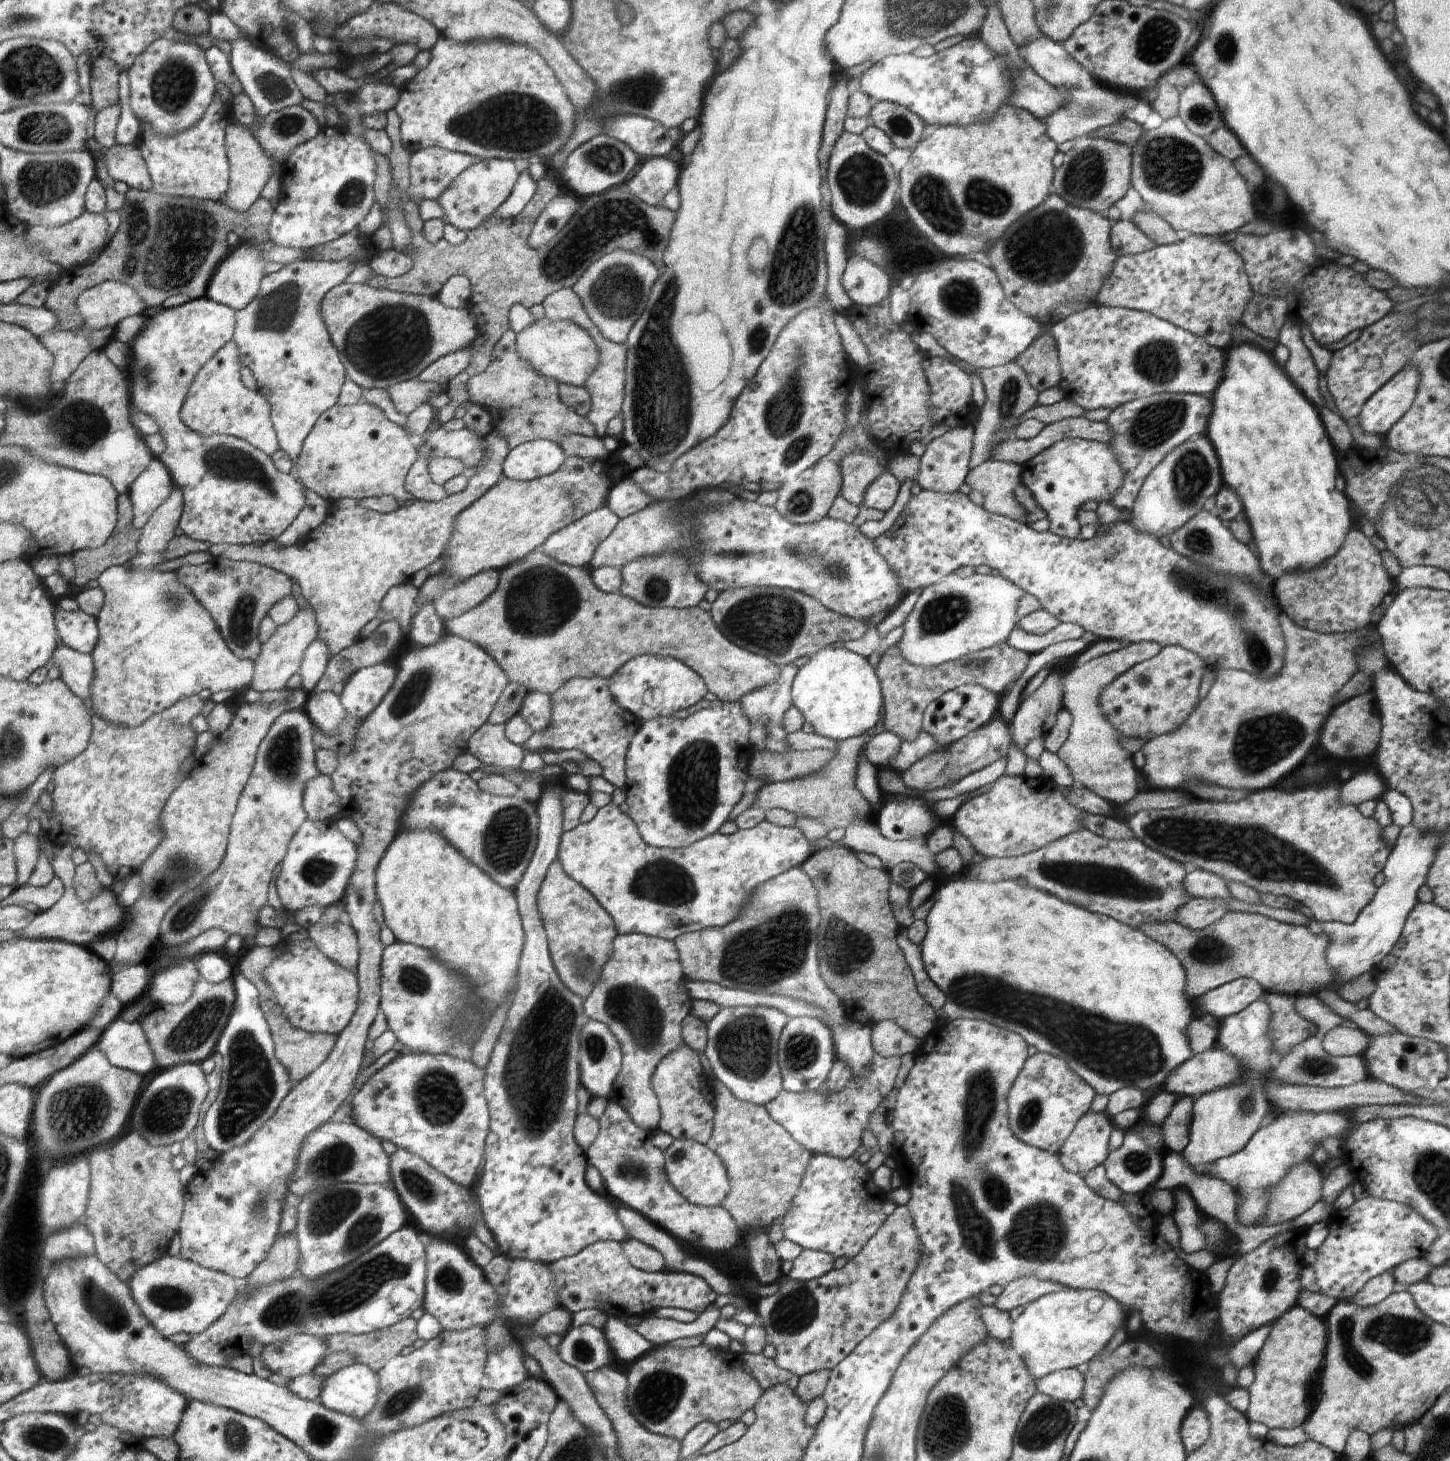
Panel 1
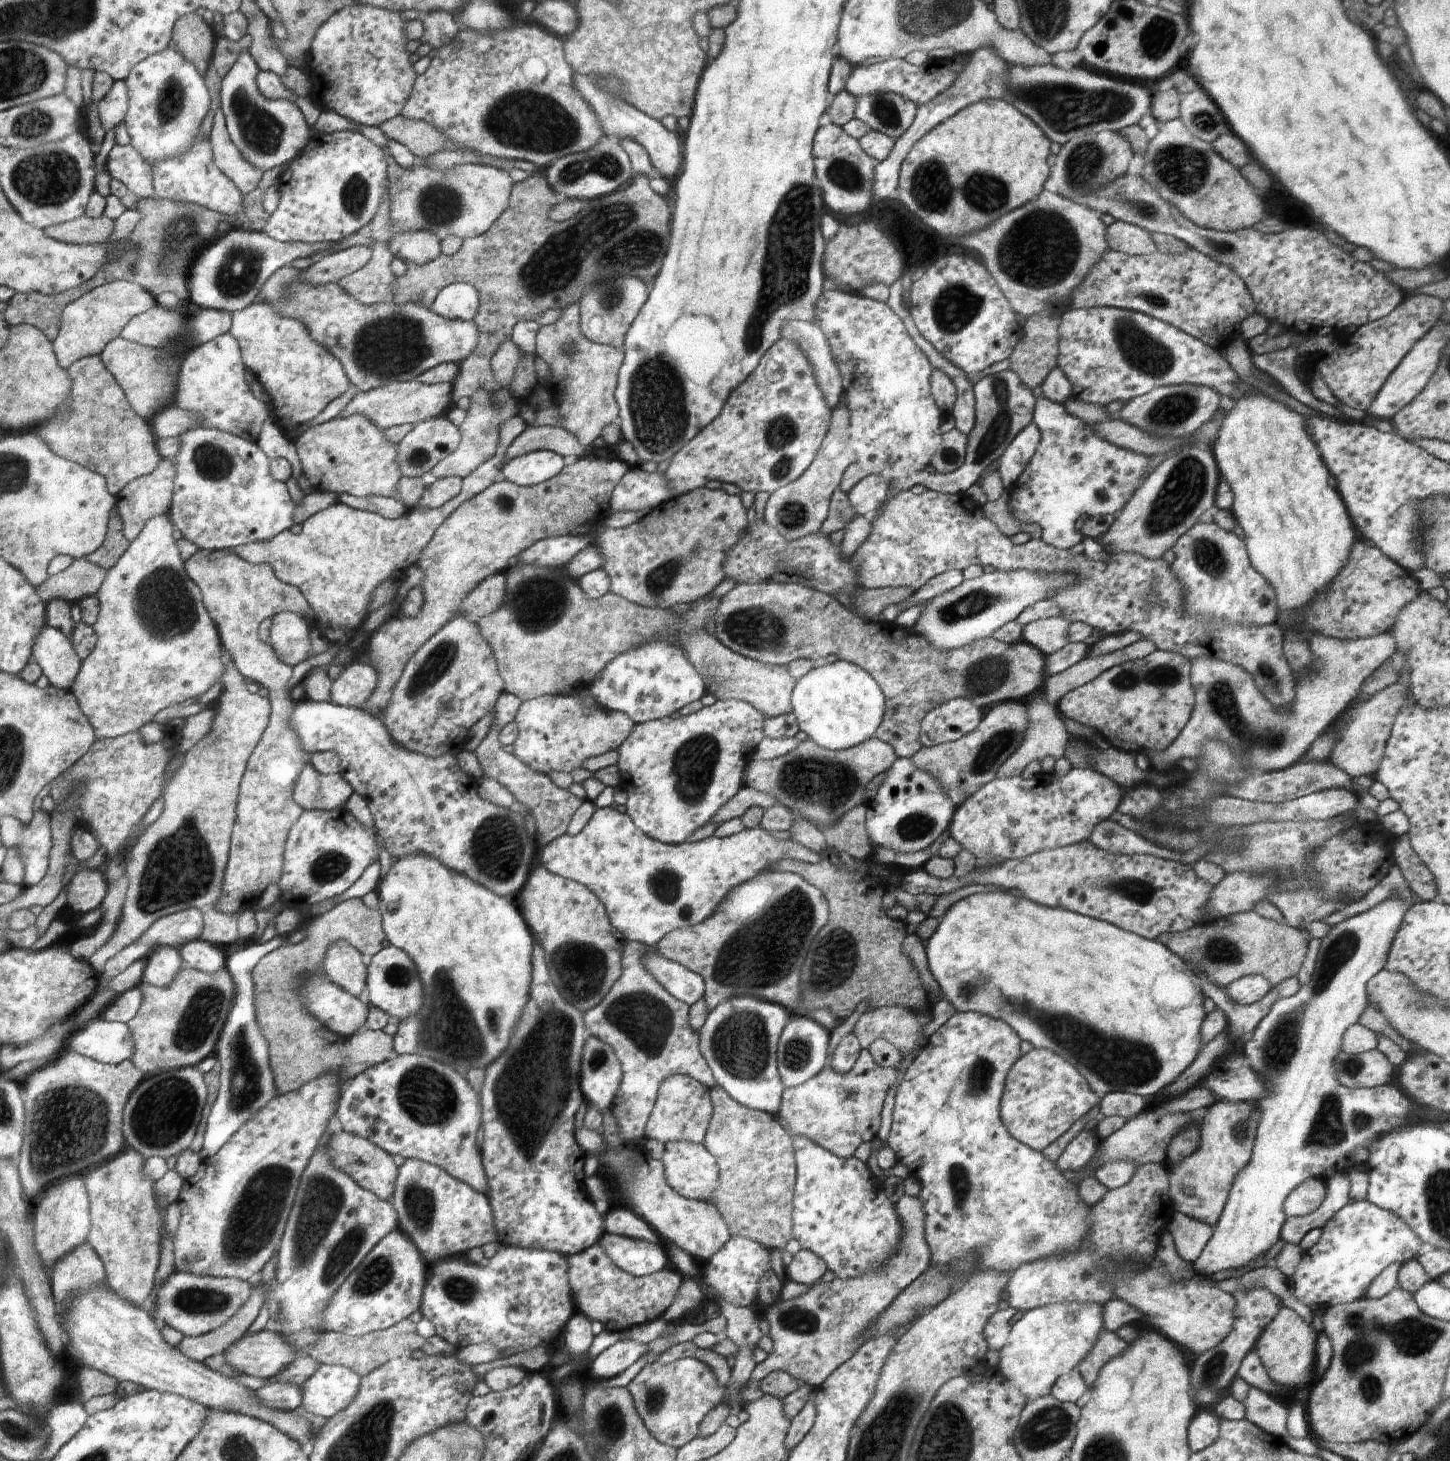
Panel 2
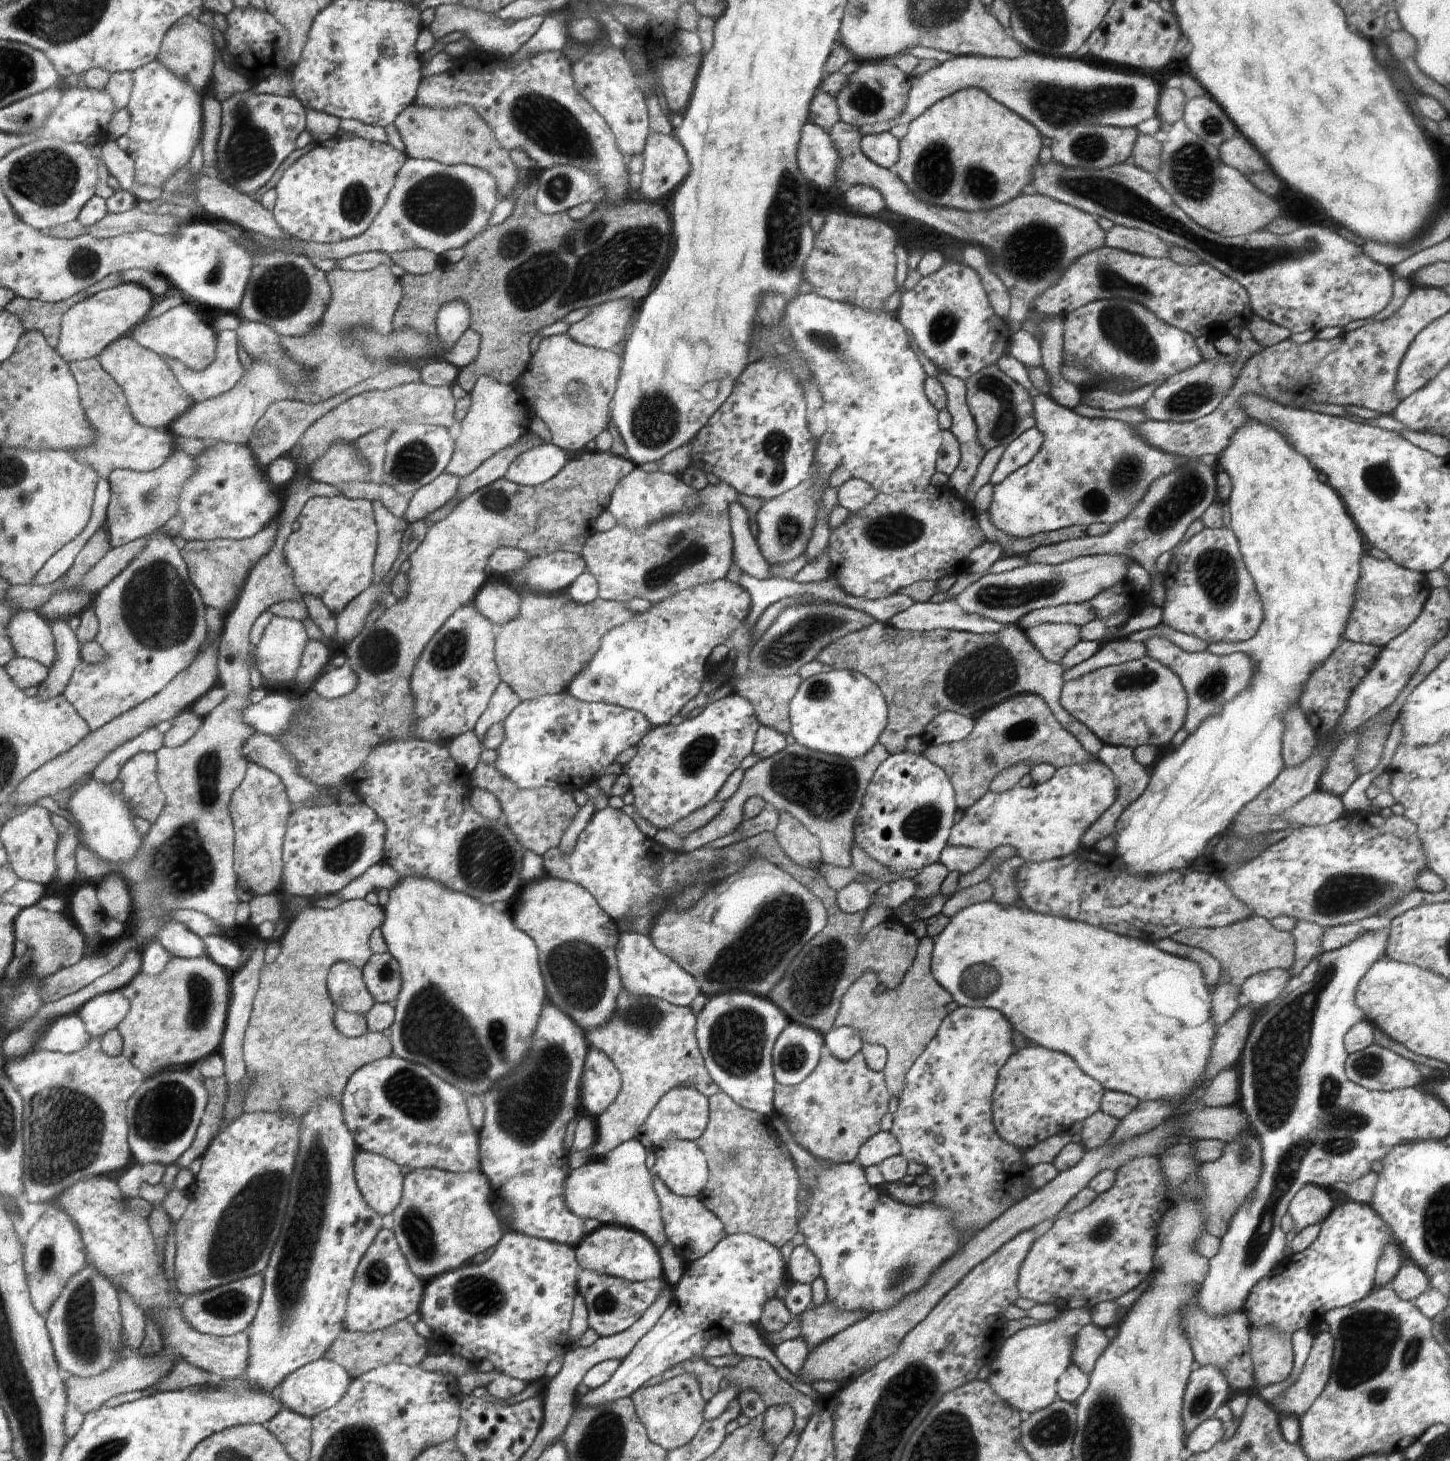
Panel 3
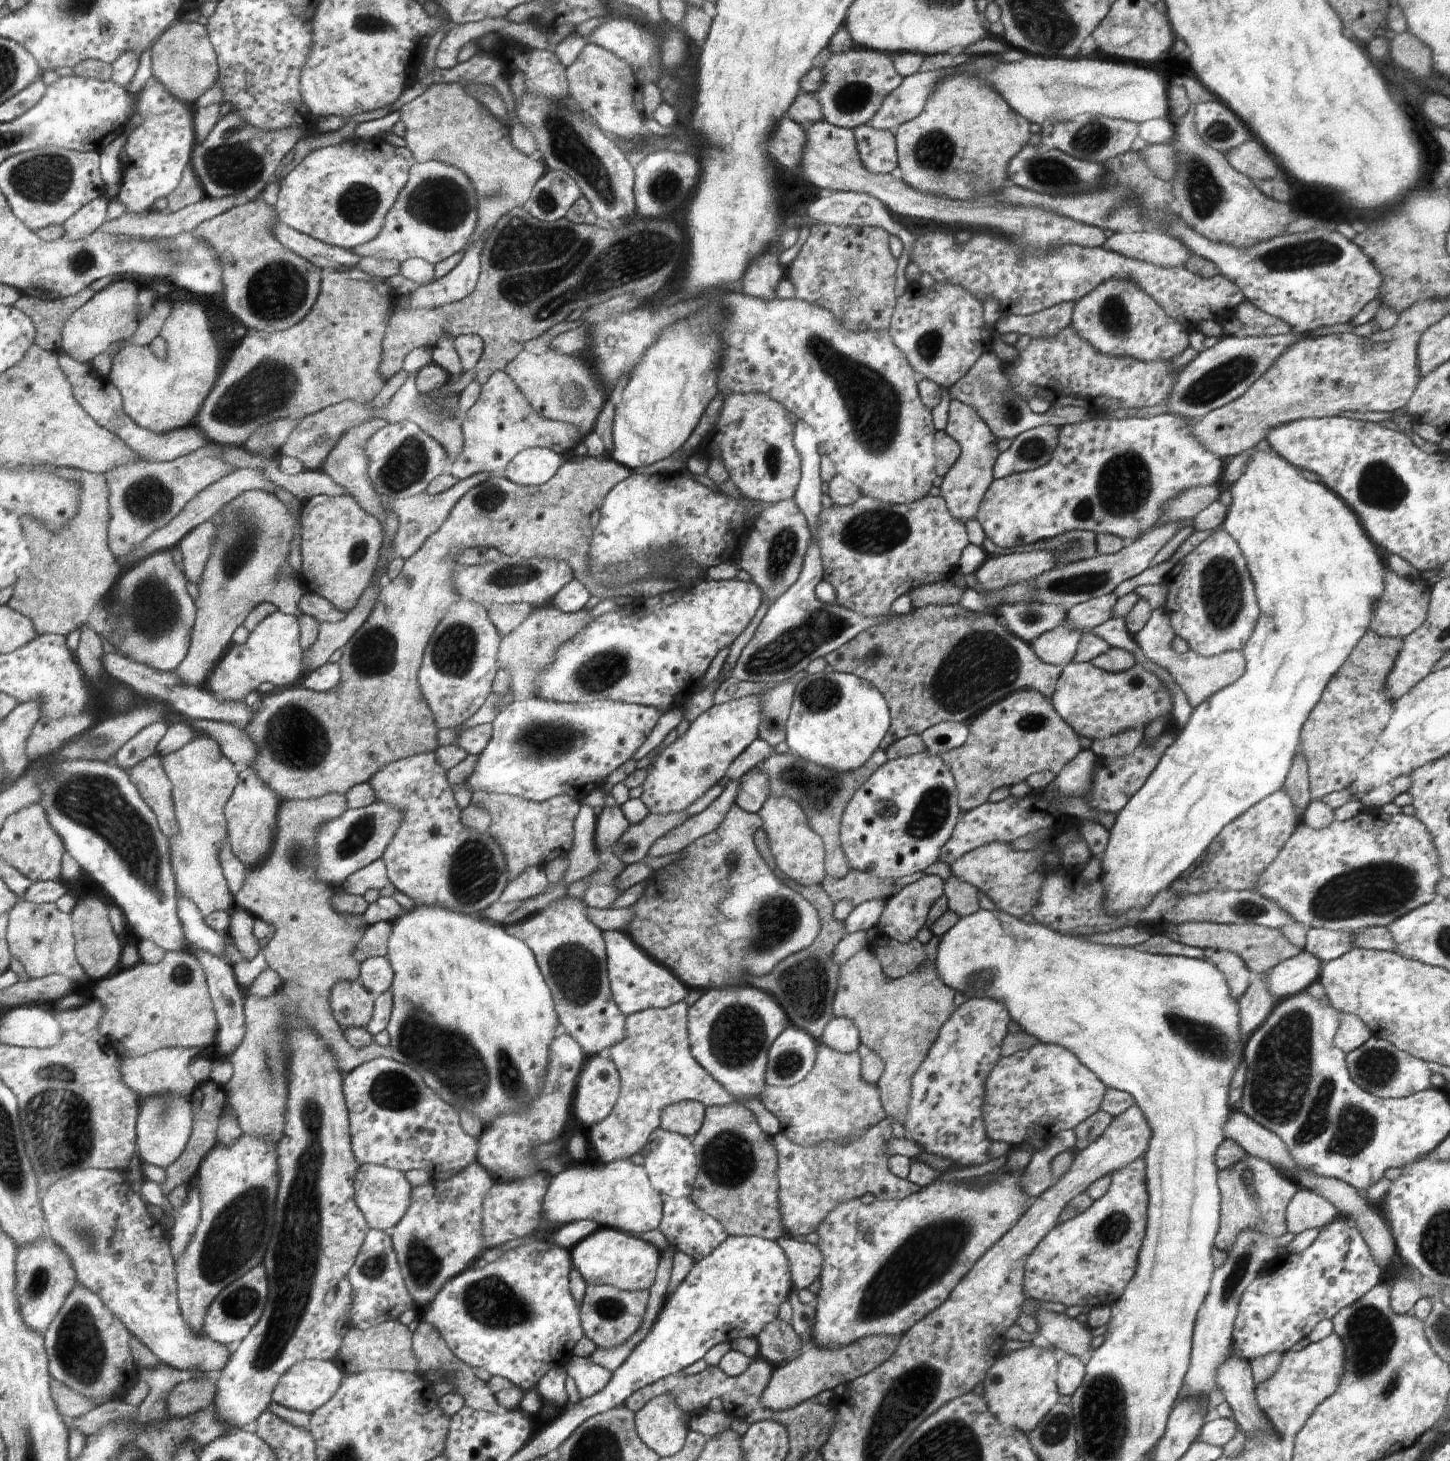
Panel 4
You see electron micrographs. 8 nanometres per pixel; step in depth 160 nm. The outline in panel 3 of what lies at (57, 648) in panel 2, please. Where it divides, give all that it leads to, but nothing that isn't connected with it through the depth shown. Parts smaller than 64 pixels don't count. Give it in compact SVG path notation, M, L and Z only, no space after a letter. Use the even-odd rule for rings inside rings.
M22 610L10 621L9 636L17 654L39 660L49 669L57 664L57 642L52 623L35 610Z

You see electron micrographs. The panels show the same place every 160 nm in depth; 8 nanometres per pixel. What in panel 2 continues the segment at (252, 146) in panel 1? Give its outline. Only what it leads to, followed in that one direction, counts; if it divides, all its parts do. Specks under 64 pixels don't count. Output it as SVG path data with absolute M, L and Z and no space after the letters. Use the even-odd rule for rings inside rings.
M222 109L214 113L208 140L213 148L214 160L218 168L233 179L244 196L253 191L257 187L262 172L256 170L234 146L229 137Z

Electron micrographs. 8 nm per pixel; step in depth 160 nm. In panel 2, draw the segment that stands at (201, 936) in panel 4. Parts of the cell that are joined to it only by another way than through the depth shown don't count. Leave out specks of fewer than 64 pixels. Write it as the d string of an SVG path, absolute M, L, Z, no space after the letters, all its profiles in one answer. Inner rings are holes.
M276 935L270 941L258 945L250 944L246 948L223 953L225 956L226 970L234 977L237 983L237 1001L234 1002L233 1010L229 1014L229 1020L225 1022L224 1032L218 1041L218 1054L220 1061L220 1080L217 1097L211 1106L210 1114L206 1119L205 1133L203 1134L202 1155L212 1156L218 1153L230 1142L242 1126L250 1122L262 1108L269 1104L270 1100L277 1096L276 1083L271 1066L269 1065L269 1046L260 1024L257 1022L255 1013L254 981L251 975L252 969L258 961L270 951L280 945L288 943L288 938Z

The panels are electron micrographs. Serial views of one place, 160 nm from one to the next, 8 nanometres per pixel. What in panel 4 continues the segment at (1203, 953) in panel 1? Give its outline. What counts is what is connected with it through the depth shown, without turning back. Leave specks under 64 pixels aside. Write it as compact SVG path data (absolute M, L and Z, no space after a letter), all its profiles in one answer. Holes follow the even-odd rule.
M1184 921L1177 925L1180 943L1199 949L1225 950L1237 954L1246 966L1256 974L1266 973L1273 966L1295 957L1301 950L1294 946L1282 934L1280 929L1273 929L1257 924L1218 924L1204 921ZM1310 927L1306 931L1304 950L1315 954L1322 963L1339 958L1354 949L1352 933L1344 930L1324 930L1324 928Z

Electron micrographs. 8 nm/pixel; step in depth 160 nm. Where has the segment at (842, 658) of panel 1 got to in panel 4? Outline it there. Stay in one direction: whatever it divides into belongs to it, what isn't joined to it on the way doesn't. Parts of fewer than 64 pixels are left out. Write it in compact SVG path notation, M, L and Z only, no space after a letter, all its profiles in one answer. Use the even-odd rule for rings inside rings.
M837 671L813 673L796 683L785 741L791 752L810 763L852 772L872 756L891 724L886 699L866 679Z

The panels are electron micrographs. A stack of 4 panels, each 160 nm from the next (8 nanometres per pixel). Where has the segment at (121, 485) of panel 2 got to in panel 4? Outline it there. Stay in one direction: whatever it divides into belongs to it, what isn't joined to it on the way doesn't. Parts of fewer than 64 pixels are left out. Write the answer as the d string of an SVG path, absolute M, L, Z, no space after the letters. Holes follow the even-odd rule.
M61 351L61 365L71 380L78 402L98 420L103 427L119 434L126 443L136 449L143 460L148 461L173 461L177 458L193 453L195 450L204 448L210 444L210 440L193 424L186 428L176 429L167 433L157 433L140 426L125 409L125 398L116 383L92 368L92 363L80 362L70 353Z

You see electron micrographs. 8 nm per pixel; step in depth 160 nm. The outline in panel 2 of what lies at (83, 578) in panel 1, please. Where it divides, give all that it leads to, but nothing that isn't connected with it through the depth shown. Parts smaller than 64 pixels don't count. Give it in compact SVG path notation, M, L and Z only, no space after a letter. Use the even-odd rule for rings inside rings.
M119 507L113 510L109 527L110 532L105 545L86 558L107 569L120 562L120 558L125 556L131 543L131 540L125 535L125 522L121 517Z

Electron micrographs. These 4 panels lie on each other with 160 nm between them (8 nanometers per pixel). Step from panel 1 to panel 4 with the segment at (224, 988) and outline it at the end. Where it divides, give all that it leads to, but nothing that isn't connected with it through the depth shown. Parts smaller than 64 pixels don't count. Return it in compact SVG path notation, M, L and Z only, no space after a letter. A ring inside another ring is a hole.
M186 950L168 951L161 963L148 964L146 962L142 962L133 968L122 970L122 972L118 973L115 977L103 978L101 981L94 984L91 989L91 996L94 999L102 1001L106 1009L105 1017L101 1020L102 1034L105 1034L115 1043L124 1043L127 1048L125 1056L128 1057L141 1057L142 1055L147 1055L148 1053L168 1047L186 1047L202 1050L203 1048L208 1047L208 1044L212 1044L214 1034L217 1034L218 1018L214 1002L212 1001L212 995L210 994L208 987L204 967L198 962L198 959L193 954L190 954L190 952Z

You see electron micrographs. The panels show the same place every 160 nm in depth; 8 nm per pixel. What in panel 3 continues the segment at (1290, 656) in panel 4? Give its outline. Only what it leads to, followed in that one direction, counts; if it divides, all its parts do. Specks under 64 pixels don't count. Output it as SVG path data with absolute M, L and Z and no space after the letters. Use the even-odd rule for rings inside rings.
M1250 420L1240 427L1231 438L1231 443L1226 450L1222 451L1218 460L1222 464L1232 481L1232 490L1227 504L1230 506L1230 526L1239 542L1240 554L1243 556L1248 572L1254 579L1256 590L1263 604L1263 621L1258 627L1257 633L1247 641L1238 642L1216 642L1207 646L1206 650L1217 655L1226 655L1232 652L1246 653L1253 662L1253 677L1249 685L1232 701L1226 701L1219 711L1206 717L1200 726L1193 733L1190 733L1185 741L1165 754L1155 766L1149 776L1149 786L1143 791L1140 797L1133 800L1118 817L1115 826L1115 855L1118 856L1123 865L1131 875L1147 877L1148 875L1163 875L1170 871L1189 869L1193 862L1203 856L1207 842L1216 835L1224 834L1230 828L1230 824L1235 820L1235 816L1241 808L1254 800L1270 783L1279 776L1285 769L1283 761L1283 734L1285 731L1285 713L1293 706L1299 704L1305 684L1309 676L1314 674L1315 669L1335 651L1335 648L1344 640L1343 634L1347 629L1351 610L1357 598L1357 588L1361 577L1361 559L1364 550L1362 549L1362 539L1358 533L1358 527L1353 521L1353 517L1347 512L1347 508L1339 494L1327 483L1318 480L1317 470L1309 463L1309 460L1300 454L1289 442L1286 442L1284 435L1273 428L1262 423Z

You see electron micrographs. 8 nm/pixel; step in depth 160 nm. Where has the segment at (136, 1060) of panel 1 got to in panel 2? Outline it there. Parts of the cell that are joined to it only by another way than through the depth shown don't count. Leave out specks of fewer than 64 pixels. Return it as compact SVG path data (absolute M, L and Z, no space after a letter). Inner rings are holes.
M96 1019L76 1031L66 1050L78 1051L100 1062L121 1065L136 1056L136 1036L129 1024Z

